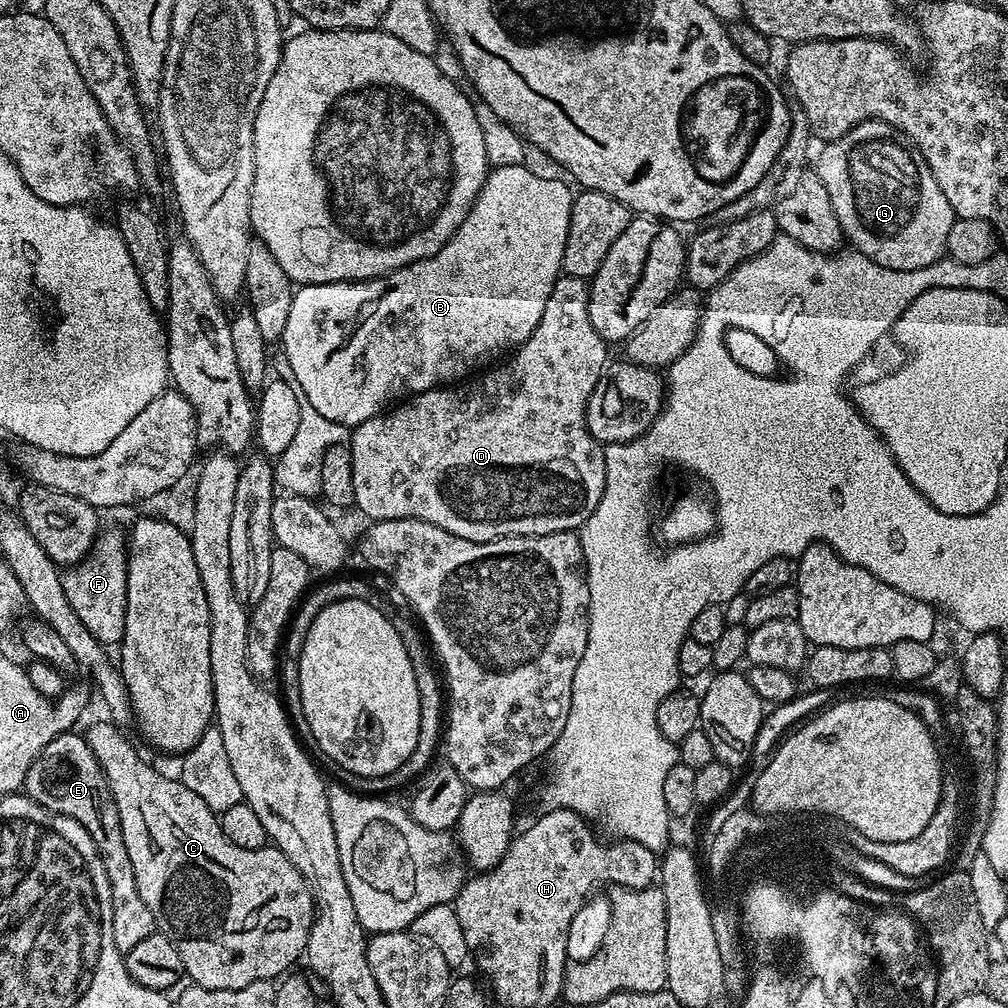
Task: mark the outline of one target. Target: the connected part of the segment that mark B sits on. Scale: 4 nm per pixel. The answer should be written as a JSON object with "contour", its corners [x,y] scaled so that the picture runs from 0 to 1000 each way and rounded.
{"contour":[[[519,162],[489,166],[485,170],[478,188],[472,193],[467,208],[462,212],[458,224],[454,224],[454,228],[448,233],[446,240],[442,240],[442,244],[438,244],[438,248],[435,248],[435,252],[411,260],[407,264],[399,264],[387,272],[376,274],[370,278],[340,278],[330,282],[304,282],[291,289],[288,300],[288,315],[284,315],[280,348],[285,355],[288,355],[293,374],[296,375],[299,386],[304,387],[304,395],[308,395],[308,403],[312,403],[312,407],[315,407],[315,411],[319,411],[319,415],[327,415],[327,419],[341,421],[348,427],[353,422],[377,412],[382,408],[383,403],[390,399],[397,399],[402,395],[412,393],[415,389],[425,389],[429,385],[444,383],[449,379],[456,379],[467,374],[473,367],[495,358],[501,351],[515,345],[517,341],[523,339],[526,331],[530,331],[530,327],[538,315],[538,308],[542,308],[546,288],[550,288],[550,280],[558,273],[556,261],[558,260],[558,248],[562,248],[562,232],[565,228],[565,208],[569,190],[568,188],[563,188],[558,180],[547,179],[544,175],[535,175],[534,172],[527,171],[522,166]]]}

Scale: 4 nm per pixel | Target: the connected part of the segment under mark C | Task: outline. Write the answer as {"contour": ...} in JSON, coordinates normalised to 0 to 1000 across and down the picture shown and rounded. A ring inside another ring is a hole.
{"contour":[[[106,713],[91,718],[85,725],[85,733],[89,744],[93,744],[93,750],[97,752],[97,758],[101,760],[105,776],[109,780],[109,788],[113,788],[113,796],[117,800],[117,812],[121,815],[121,831],[125,831],[125,844],[129,847],[129,859],[133,859],[133,871],[137,874],[137,887],[141,887],[141,895],[149,899],[149,907],[153,907],[153,915],[156,922],[177,942],[177,950],[181,950],[186,971],[192,976],[199,976],[208,982],[236,982],[240,978],[248,978],[248,974],[257,972],[273,973],[281,969],[287,963],[286,960],[294,951],[303,947],[310,914],[312,912],[312,894],[310,884],[306,877],[296,867],[296,863],[284,850],[277,845],[273,839],[263,839],[256,843],[244,843],[240,839],[232,839],[228,831],[218,822],[218,812],[211,806],[195,788],[187,783],[178,772],[170,774],[162,770],[155,762],[150,762],[141,751],[135,747],[135,742],[122,730],[120,723]]]}

